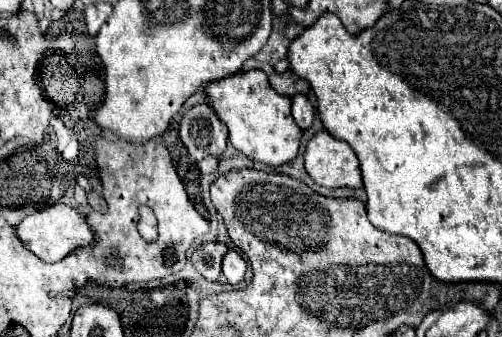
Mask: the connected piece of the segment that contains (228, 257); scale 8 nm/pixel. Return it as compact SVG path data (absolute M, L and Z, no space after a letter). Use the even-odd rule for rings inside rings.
M229 250L229 252L225 254L221 272L225 274L225 278L227 278L229 284L237 284L237 282L241 282L243 276L245 276L245 268L247 268L247 264L245 264L245 260L241 258L239 252Z

